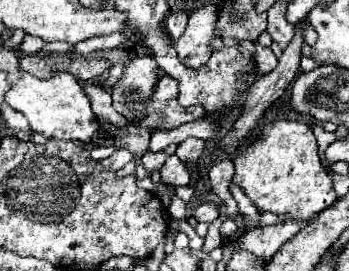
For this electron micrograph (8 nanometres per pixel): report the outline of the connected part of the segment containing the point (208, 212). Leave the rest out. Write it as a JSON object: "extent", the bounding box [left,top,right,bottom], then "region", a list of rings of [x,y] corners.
{"extent":[194,205,218,223],"region":[[[198,205],[194,207],[194,219],[198,223],[212,223],[218,217],[218,209],[212,205]]]}

